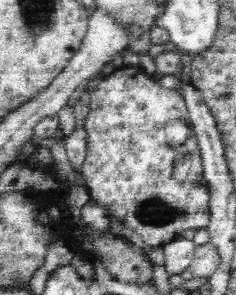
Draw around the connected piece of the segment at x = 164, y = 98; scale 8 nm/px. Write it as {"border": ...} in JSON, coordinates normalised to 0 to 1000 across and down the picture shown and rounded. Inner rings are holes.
{"border":[[[593,220],[521,224],[517,231],[492,231],[475,251],[428,261],[390,295],[377,315],[377,383],[364,400],[364,437],[373,441],[373,522],[364,522],[360,549],[347,556],[343,593],[356,603],[356,617],[369,631],[381,671],[415,688],[415,695],[441,705],[445,719],[466,719],[496,746],[508,746],[525,766],[568,780],[606,814],[623,834],[686,837],[703,827],[750,810],[763,793],[792,783],[852,786],[860,776],[877,780],[886,766],[890,739],[890,641],[873,624],[864,603],[864,569],[852,549],[852,512],[835,492],[835,471],[826,451],[797,434],[788,464],[775,488],[733,498],[703,481],[699,431],[708,414],[729,407],[771,407],[771,414],[797,414],[797,376],[788,376],[788,349],[742,302],[712,305],[703,295],[678,288],[669,271],[636,261],[614,247]]]}

